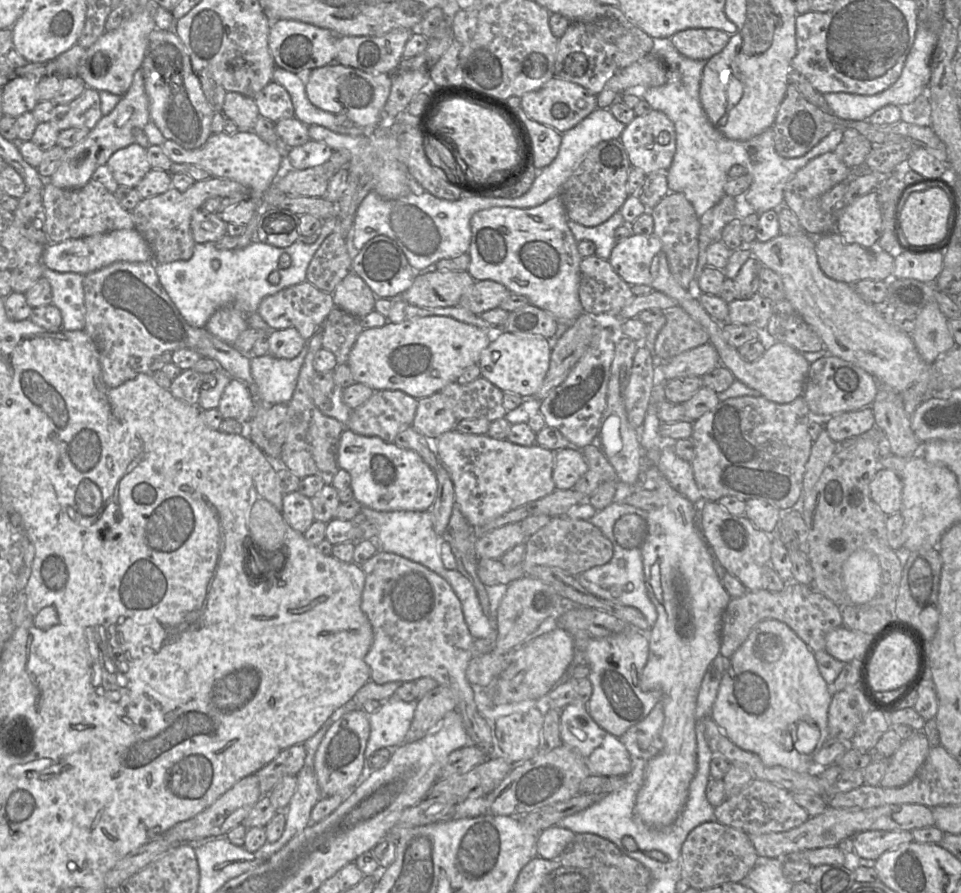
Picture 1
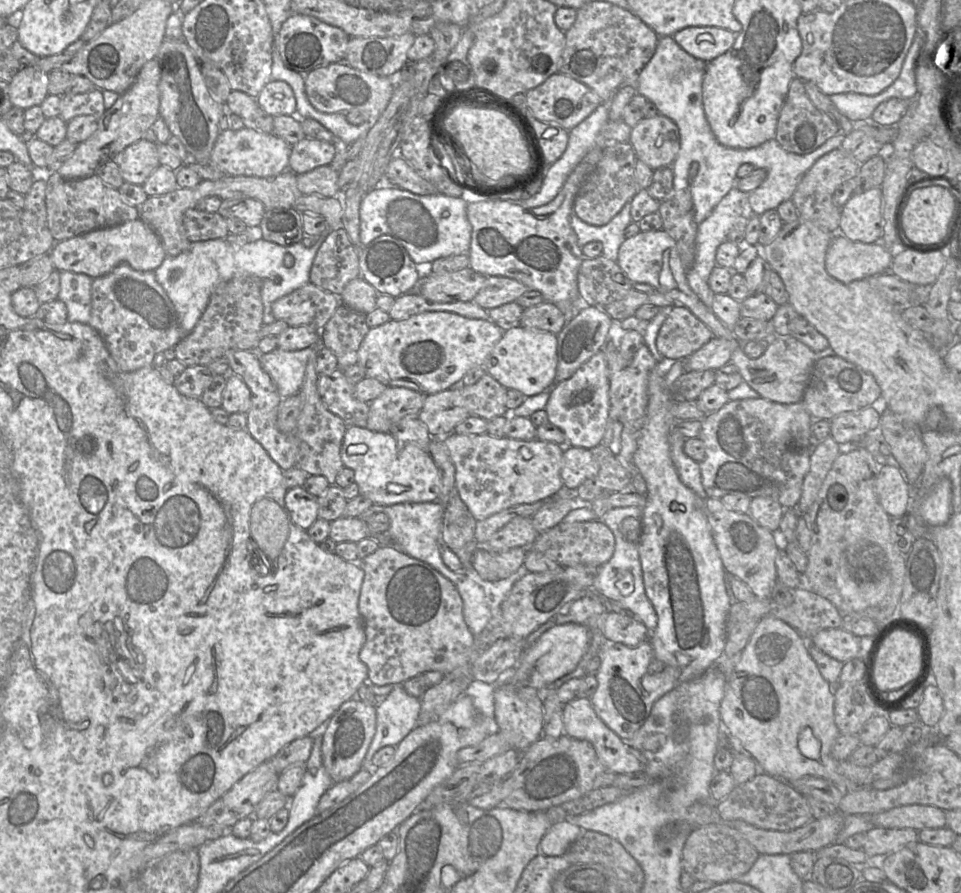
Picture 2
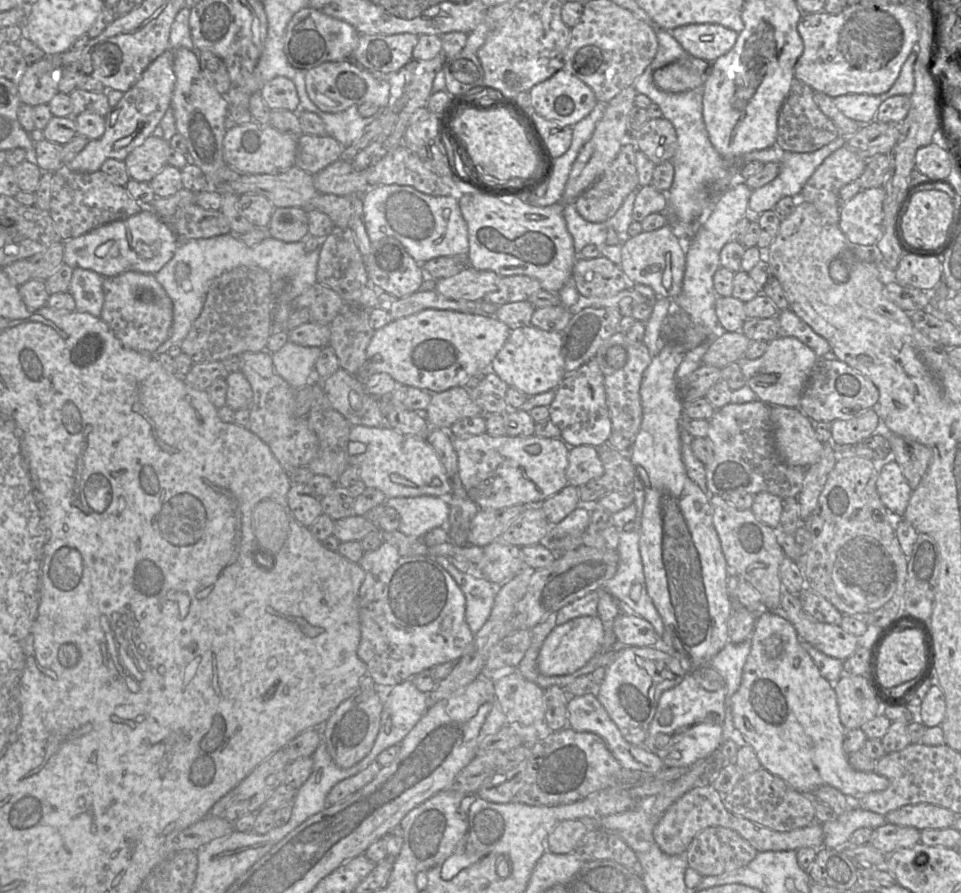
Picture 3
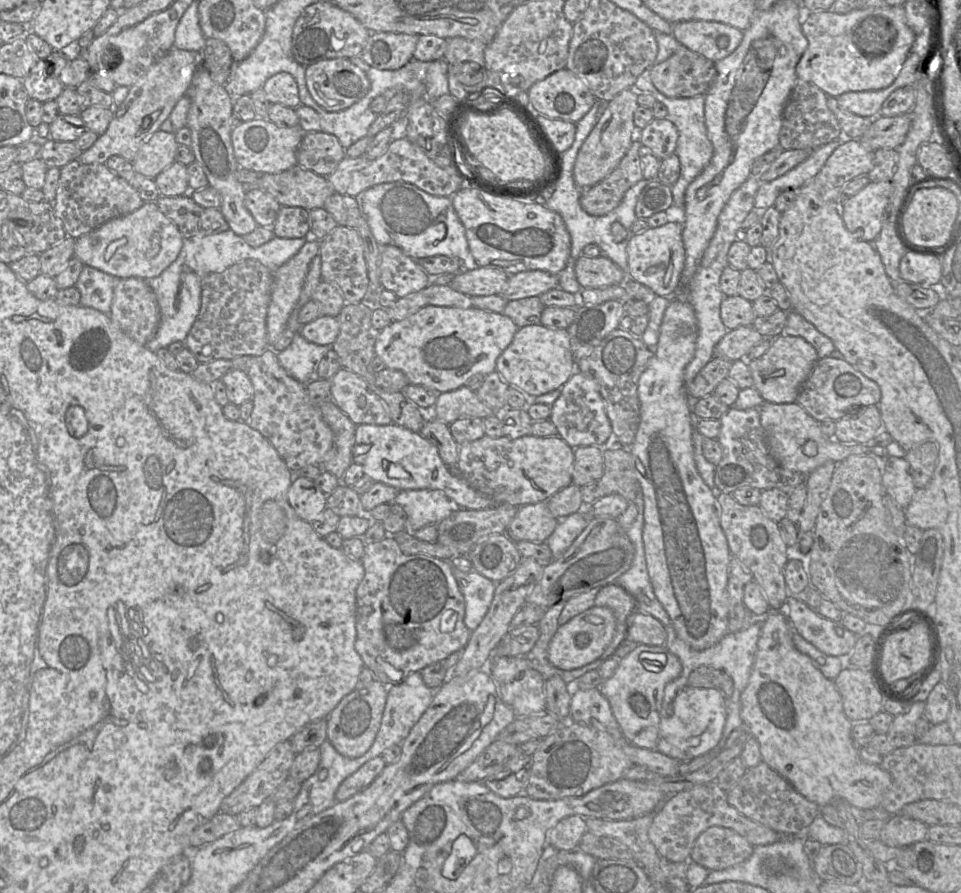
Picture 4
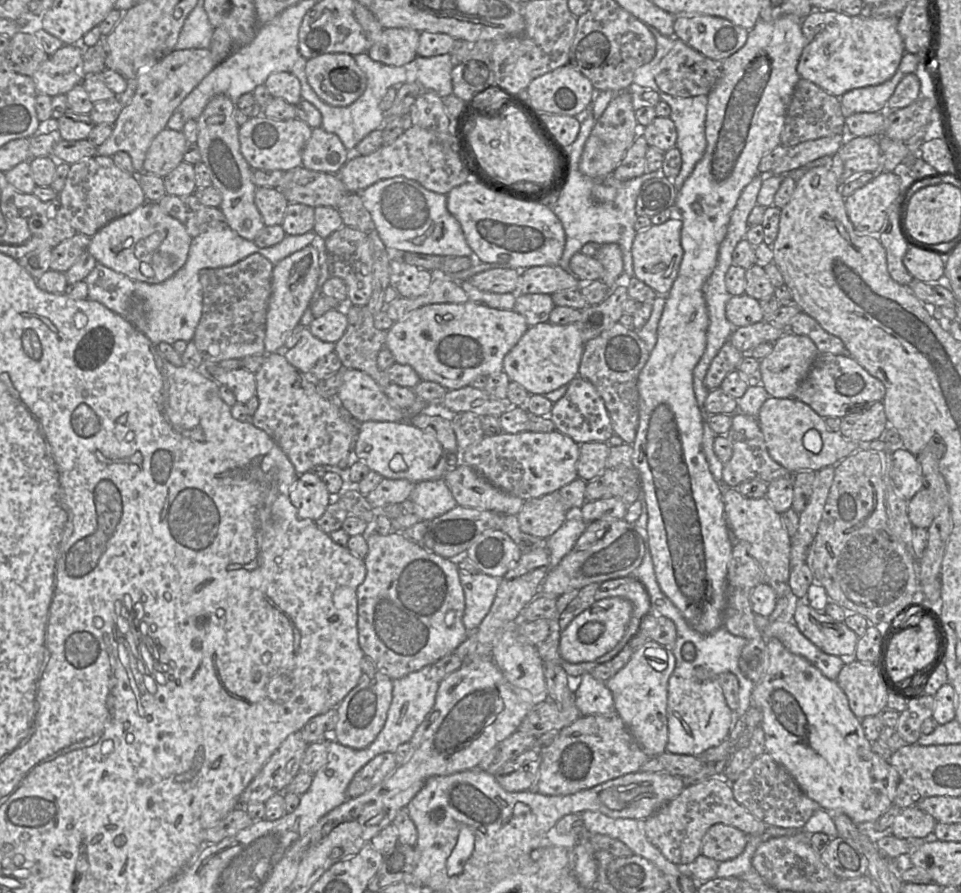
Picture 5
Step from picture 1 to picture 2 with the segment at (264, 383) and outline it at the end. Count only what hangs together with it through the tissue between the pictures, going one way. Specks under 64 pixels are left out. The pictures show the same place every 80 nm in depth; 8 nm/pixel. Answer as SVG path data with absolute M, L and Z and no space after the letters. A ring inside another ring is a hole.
M276 348L267 354L259 354L261 367L271 377L283 399L300 391L308 359L315 348L295 351Z

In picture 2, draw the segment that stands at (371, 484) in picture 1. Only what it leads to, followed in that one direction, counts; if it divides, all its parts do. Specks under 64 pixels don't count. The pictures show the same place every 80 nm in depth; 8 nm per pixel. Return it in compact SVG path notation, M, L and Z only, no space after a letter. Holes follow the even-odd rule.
M359 426L347 427L341 446L341 460L345 467L354 471L359 494L374 504L421 503L439 499L441 476L430 453L414 443L400 443L390 432L375 432ZM352 444L366 444L367 451L350 455L347 447Z

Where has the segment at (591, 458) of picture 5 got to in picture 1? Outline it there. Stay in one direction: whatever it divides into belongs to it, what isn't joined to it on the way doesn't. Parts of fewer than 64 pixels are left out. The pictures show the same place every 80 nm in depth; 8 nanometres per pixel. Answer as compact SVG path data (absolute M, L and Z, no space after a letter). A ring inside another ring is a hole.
M567 446L554 452L552 475L556 489L573 489L587 470L588 466L580 449Z

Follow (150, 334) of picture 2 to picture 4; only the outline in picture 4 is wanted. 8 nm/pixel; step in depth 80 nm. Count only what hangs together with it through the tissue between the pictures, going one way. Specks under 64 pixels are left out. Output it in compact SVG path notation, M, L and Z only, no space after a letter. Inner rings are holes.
M136 277L119 280L109 316L123 333L141 345L155 336L161 317L153 289L146 280Z

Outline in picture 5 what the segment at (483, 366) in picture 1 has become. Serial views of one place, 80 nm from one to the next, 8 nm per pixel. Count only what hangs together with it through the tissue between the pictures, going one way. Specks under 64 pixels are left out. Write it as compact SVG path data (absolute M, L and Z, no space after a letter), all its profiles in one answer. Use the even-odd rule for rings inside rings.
M543 322L530 326L503 359L503 372L530 395L544 395L568 385L579 374L585 342L576 324Z

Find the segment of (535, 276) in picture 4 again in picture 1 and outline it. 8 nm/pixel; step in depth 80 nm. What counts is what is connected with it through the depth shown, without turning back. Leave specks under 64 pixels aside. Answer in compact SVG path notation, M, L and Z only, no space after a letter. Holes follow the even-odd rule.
M475 281L461 296L458 305L475 315L499 307L500 303L512 292L504 285L492 281Z

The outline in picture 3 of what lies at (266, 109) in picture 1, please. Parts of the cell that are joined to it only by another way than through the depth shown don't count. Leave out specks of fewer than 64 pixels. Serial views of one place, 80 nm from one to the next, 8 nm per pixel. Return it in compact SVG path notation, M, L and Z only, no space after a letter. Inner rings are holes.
M277 76L266 82L260 94L271 110L289 110L296 113L300 110L296 87L290 79L284 76Z

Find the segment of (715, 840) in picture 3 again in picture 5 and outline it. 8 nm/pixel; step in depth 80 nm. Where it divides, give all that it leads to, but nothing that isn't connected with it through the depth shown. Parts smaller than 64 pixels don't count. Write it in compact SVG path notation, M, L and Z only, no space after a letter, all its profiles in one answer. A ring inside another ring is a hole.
M722 823L708 829L702 839L701 855L719 863L739 856L747 845L748 835Z

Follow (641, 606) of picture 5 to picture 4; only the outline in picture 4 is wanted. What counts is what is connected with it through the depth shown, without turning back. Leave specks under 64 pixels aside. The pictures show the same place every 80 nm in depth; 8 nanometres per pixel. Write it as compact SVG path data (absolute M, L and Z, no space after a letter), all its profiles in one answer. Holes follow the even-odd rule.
M611 583L600 588L594 600L595 606L607 607L614 613L616 629L614 636L599 657L605 661L613 655L618 646L626 639L627 619L636 610L635 599L621 586Z

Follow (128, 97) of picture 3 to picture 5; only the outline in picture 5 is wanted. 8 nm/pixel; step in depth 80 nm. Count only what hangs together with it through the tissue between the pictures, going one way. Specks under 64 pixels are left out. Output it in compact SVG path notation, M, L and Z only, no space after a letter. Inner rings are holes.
M173 50L137 77L137 88L131 102L124 106L110 137L97 147L96 156L112 157L117 152L130 155L136 174L143 173L143 164L152 140L167 127L167 122L181 102L217 66L210 50Z

